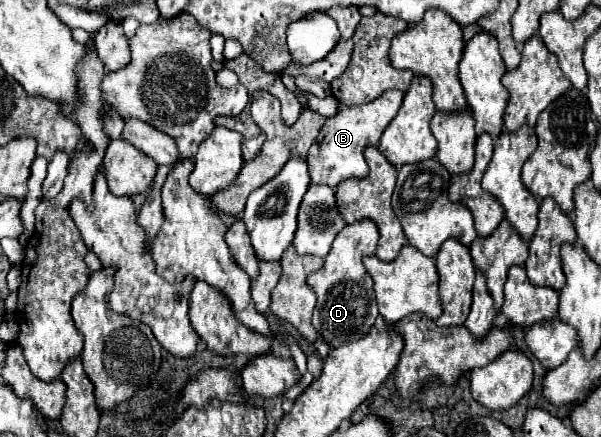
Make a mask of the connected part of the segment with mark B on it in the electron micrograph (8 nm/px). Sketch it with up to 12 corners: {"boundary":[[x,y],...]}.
{"boundary":[[390,90],[326,120],[308,152],[310,180],[366,178],[404,92]]}

